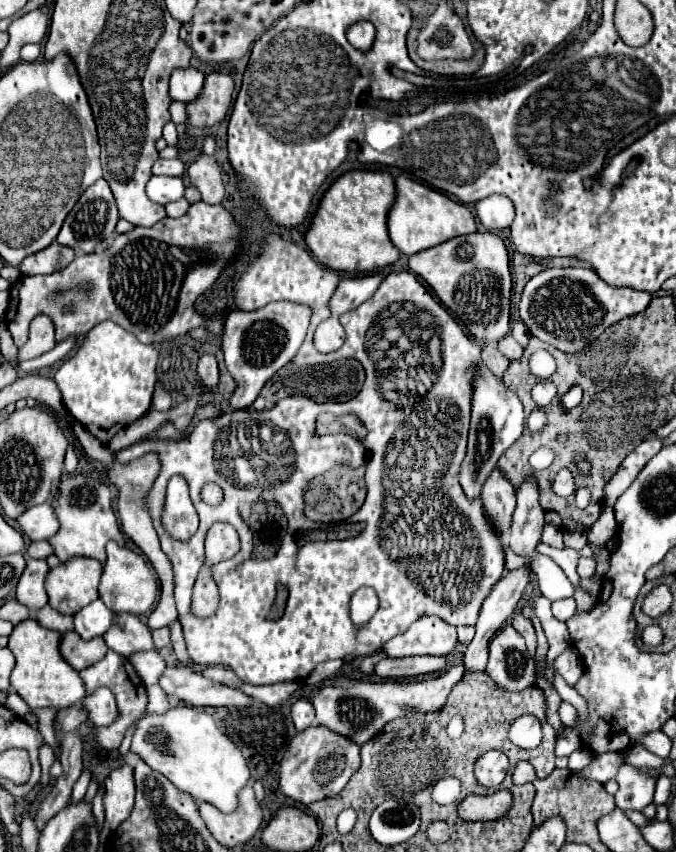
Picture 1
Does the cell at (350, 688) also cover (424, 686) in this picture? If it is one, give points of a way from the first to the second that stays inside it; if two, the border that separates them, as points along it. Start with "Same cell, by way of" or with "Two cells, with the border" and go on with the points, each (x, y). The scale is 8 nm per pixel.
Same cell, by way of (387, 694)

